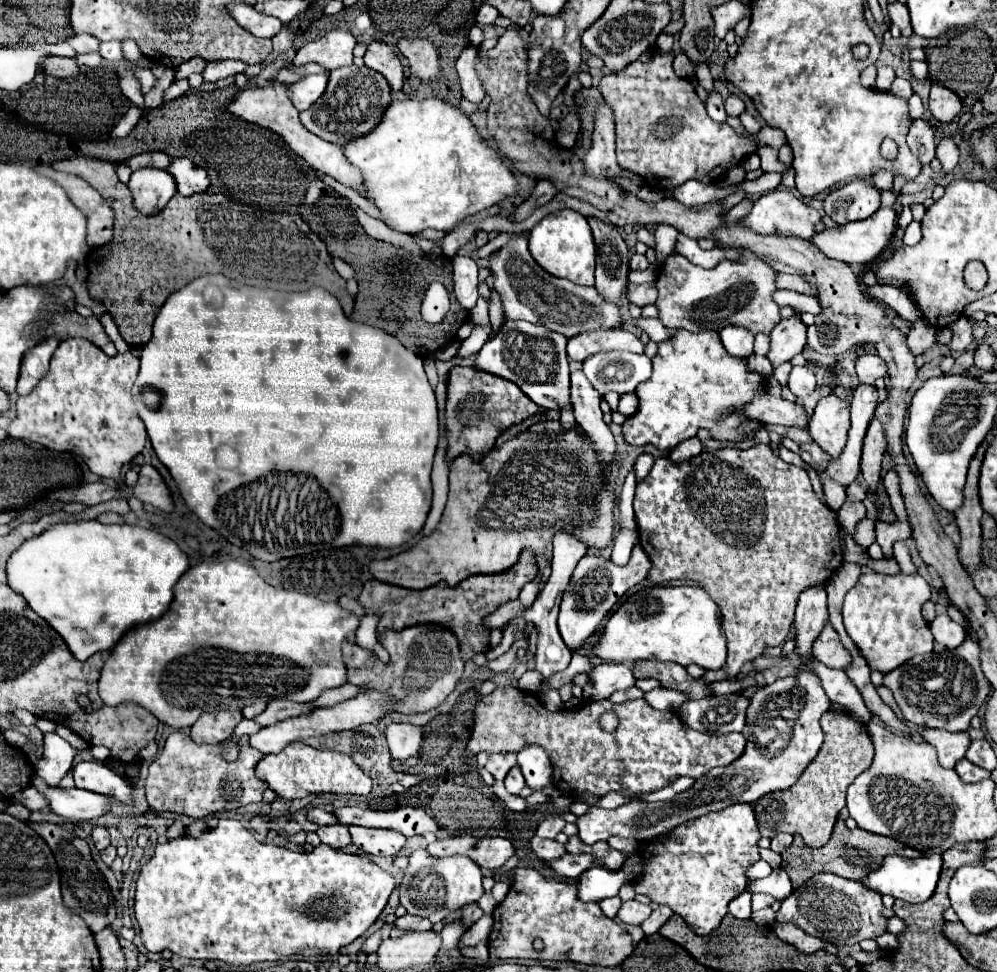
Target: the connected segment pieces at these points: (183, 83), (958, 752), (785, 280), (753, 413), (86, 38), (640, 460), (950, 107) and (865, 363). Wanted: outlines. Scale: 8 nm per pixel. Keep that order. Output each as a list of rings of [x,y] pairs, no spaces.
[[[175,79],[173,81],[173,85],[165,91],[165,95],[163,95],[163,103],[165,101],[171,101],[171,99],[177,99],[177,97],[181,97],[185,91],[189,89],[189,83],[187,83],[187,79]]]
[[[925,729],[919,735],[937,749],[939,765],[945,769],[953,769],[959,759],[965,757],[965,751],[971,743],[969,733],[951,733],[943,729]]]
[[[779,273],[777,275],[777,289],[789,289],[789,291],[805,293],[805,295],[815,295],[815,289],[801,275],[785,275],[785,273]]]
[[[769,393],[755,395],[755,399],[741,409],[747,419],[755,419],[767,425],[791,425],[807,429],[807,415],[799,403],[789,403],[781,397],[771,397]]]
[[[73,35],[67,39],[71,43],[71,47],[77,53],[91,53],[91,51],[99,51],[99,39],[95,39],[93,35]]]
[[[643,453],[643,455],[637,457],[637,461],[635,461],[635,475],[637,475],[637,481],[641,481],[643,475],[649,473],[649,469],[653,467],[653,461],[655,461],[655,457],[649,455],[649,453]]]
[[[933,85],[931,97],[929,97],[929,109],[939,121],[947,123],[959,115],[959,111],[963,109],[963,103],[961,103],[959,95],[955,95],[951,89],[941,87],[941,85]]]
[[[863,355],[857,359],[855,363],[855,371],[861,383],[873,385],[877,379],[885,379],[887,377],[887,365],[883,363],[883,359],[879,355]]]

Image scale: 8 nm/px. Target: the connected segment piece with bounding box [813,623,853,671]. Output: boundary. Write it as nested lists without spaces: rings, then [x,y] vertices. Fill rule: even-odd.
[[[827,623],[821,631],[821,635],[815,639],[813,655],[827,667],[841,669],[841,671],[845,671],[853,661],[851,653],[845,649],[845,645],[841,643],[841,639],[839,639],[837,631],[831,627],[831,623]]]

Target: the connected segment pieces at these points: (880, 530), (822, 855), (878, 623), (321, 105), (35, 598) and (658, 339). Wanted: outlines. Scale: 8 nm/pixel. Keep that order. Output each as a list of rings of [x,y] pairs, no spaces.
[[[899,507],[899,511],[895,511],[897,521],[895,523],[885,523],[885,521],[877,520],[875,523],[875,534],[877,543],[881,545],[885,557],[893,555],[893,543],[903,539],[903,537],[911,537],[911,527],[907,521],[907,511],[905,507]]]
[[[837,819],[835,823],[835,829],[833,829],[833,835],[829,839],[829,845],[825,847],[819,847],[819,849],[811,849],[804,844],[800,835],[793,836],[794,841],[791,847],[787,847],[783,851],[783,863],[781,867],[787,871],[793,887],[797,889],[801,883],[805,883],[809,877],[813,877],[815,873],[833,873],[833,875],[839,875],[839,877],[845,877],[845,879],[863,879],[863,875],[869,875],[871,871],[875,871],[883,859],[887,855],[893,855],[893,853],[899,853],[899,855],[907,855],[907,857],[917,857],[917,853],[921,855],[921,851],[915,851],[891,837],[879,837],[875,833],[869,833],[869,831],[863,831],[863,829],[847,829],[845,821]]]
[[[869,571],[847,591],[843,625],[871,669],[889,673],[911,657],[933,651],[933,635],[921,614],[921,605],[927,599],[931,599],[931,587],[919,573],[881,575]]]
[[[355,65],[339,67],[329,73],[329,85],[319,101],[313,103],[307,111],[299,113],[299,117],[311,133],[343,147],[347,145],[347,141],[365,137],[381,123],[385,109],[393,101],[391,95],[391,85],[387,83],[387,79],[383,79],[383,75],[379,75],[379,71],[371,71],[369,67],[359,69]]]
[[[71,521],[53,525],[25,541],[7,561],[7,581],[65,639],[71,653],[79,661],[87,661],[97,651],[113,649],[129,629],[163,617],[173,601],[173,587],[187,569],[189,557],[179,545],[151,527]]]
[[[639,317],[639,319],[635,319],[635,323],[637,323],[637,325],[651,337],[651,341],[655,341],[655,343],[663,343],[663,341],[667,341],[667,339],[671,337],[669,329],[663,327],[663,323],[659,323],[659,319]]]

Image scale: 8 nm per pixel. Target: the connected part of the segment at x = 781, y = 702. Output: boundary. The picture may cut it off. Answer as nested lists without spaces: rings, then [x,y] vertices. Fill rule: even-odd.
[[[799,669],[795,675],[777,679],[775,683],[761,687],[751,695],[747,725],[743,729],[747,749],[737,761],[727,767],[711,769],[707,775],[699,777],[691,789],[677,793],[671,801],[647,803],[635,799],[617,809],[601,809],[597,805],[591,805],[589,811],[575,821],[579,827],[579,837],[589,845],[607,841],[613,835],[649,841],[651,837],[655,839],[673,831],[683,821],[697,819],[729,805],[751,803],[771,791],[789,789],[821,749],[823,731],[819,719],[829,709],[829,705],[831,701],[823,691],[819,677],[809,669]]]

